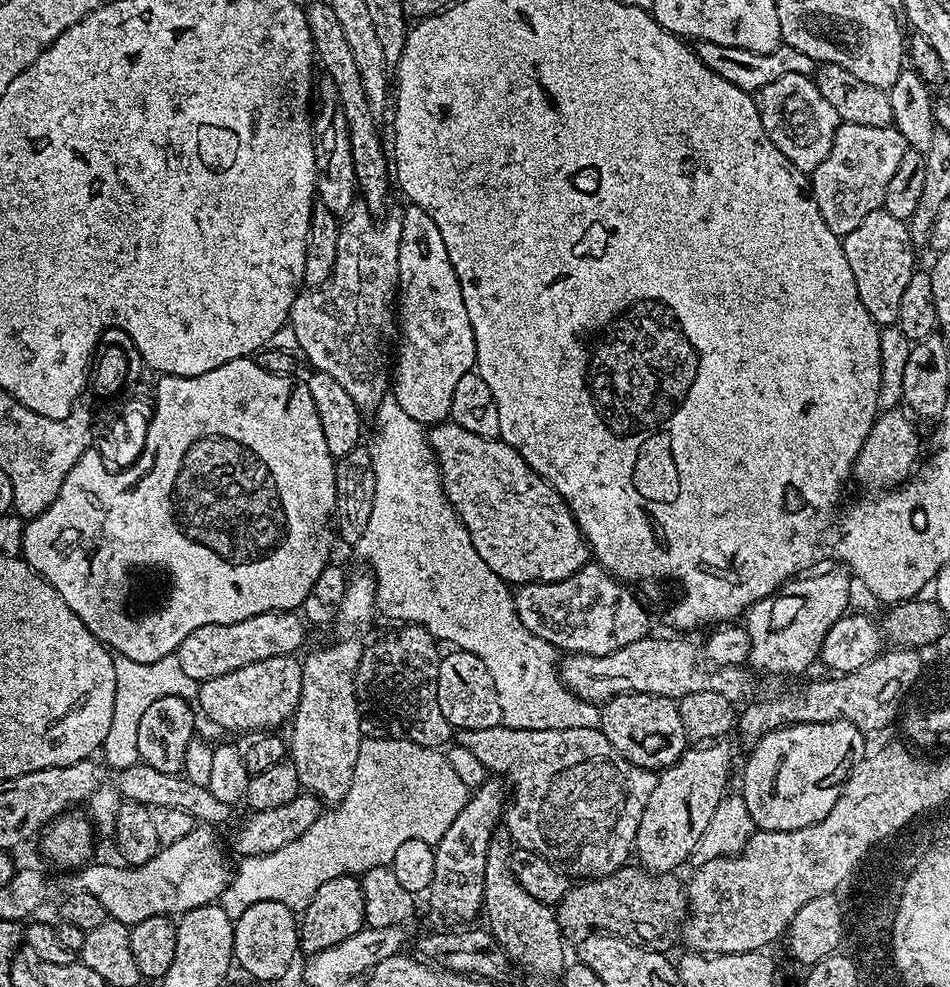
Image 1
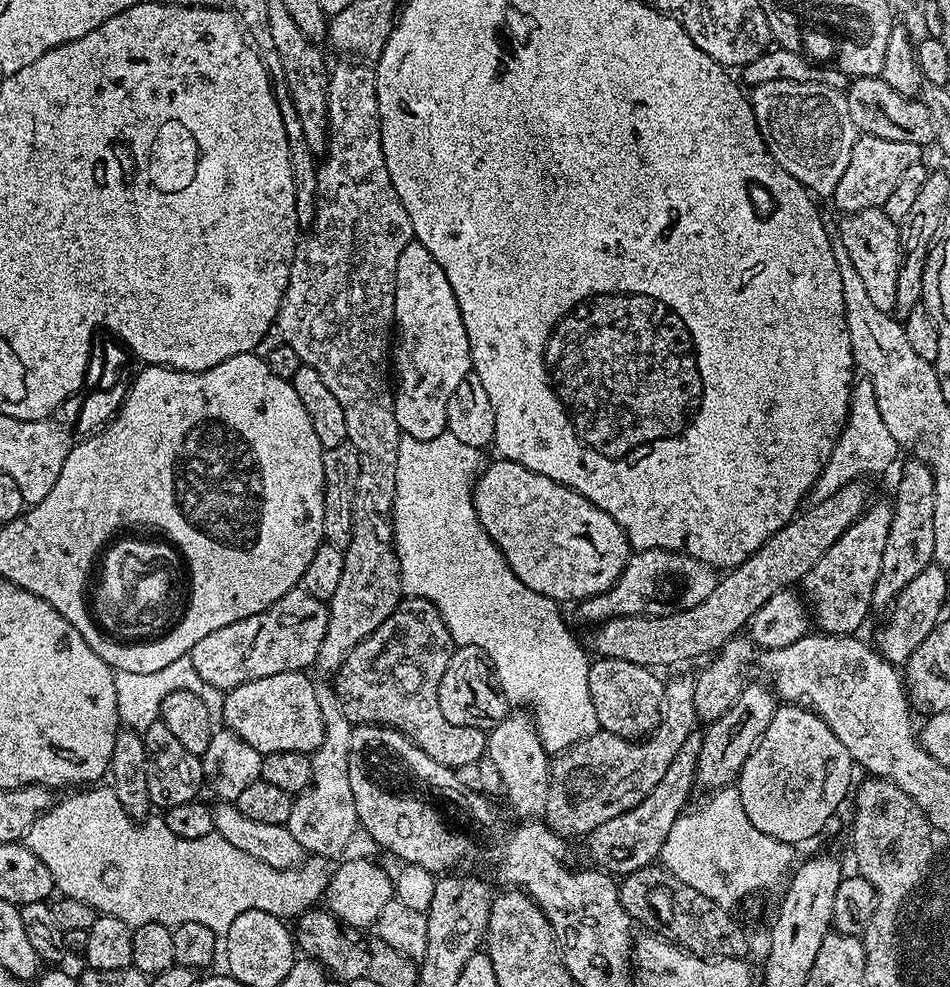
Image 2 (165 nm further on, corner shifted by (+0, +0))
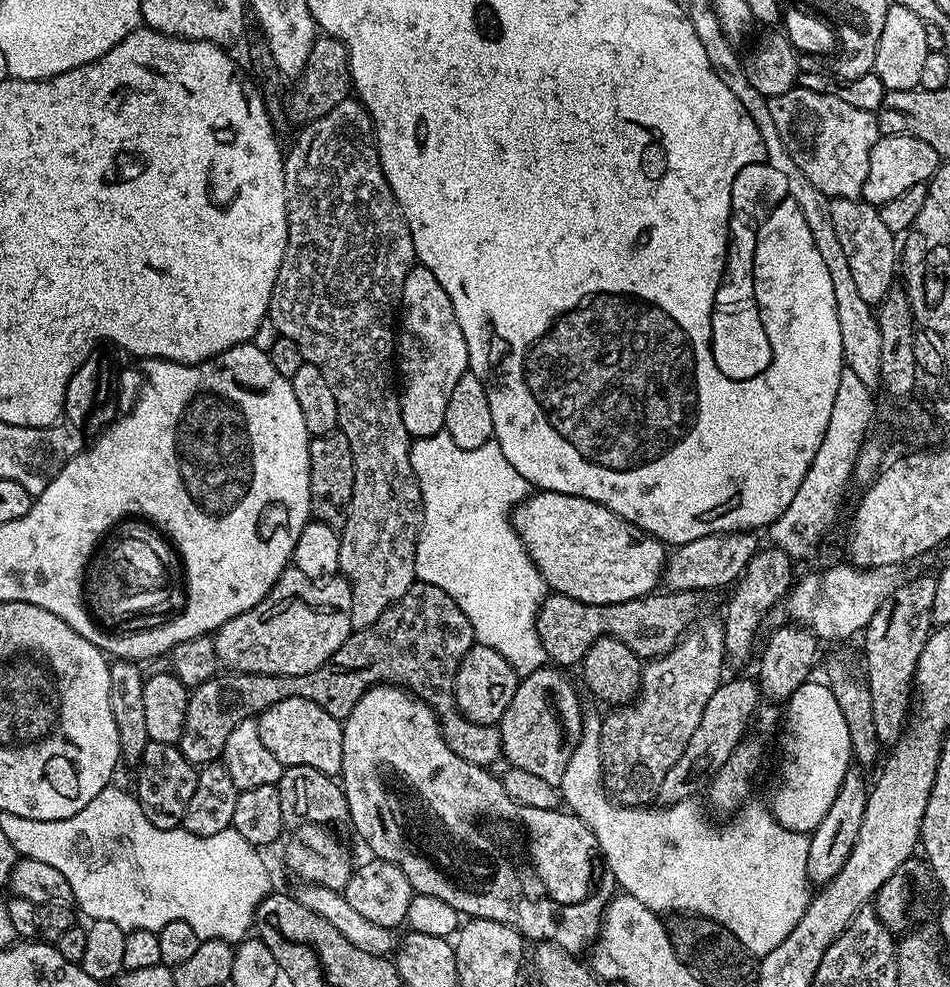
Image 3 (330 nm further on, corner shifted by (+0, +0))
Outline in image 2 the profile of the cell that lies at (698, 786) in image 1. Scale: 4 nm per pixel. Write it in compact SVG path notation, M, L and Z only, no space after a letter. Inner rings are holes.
M745 683L742 694L738 694L738 702L734 702L734 706L730 706L730 710L726 710L726 714L722 714L722 718L711 721L707 725L708 732L703 733L702 754L698 754L698 766L696 767L697 785L700 788L708 788L707 790L729 787L739 777L742 766L748 761L750 754L756 751L756 743L766 734L766 726L770 726L770 722L777 711L777 697L767 683Z

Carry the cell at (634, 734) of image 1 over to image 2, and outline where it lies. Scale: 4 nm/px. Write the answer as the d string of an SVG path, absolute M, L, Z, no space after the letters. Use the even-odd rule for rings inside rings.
M601 656L593 659L588 665L588 681L590 682L590 702L594 702L594 714L597 725L603 731L621 736L623 740L639 740L650 735L658 726L660 711L664 708L665 681L659 680L657 673L651 668L643 668L634 662L626 662L622 658Z

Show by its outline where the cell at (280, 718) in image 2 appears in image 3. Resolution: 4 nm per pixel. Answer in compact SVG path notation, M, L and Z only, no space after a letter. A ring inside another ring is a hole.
M294 696L282 698L280 702L274 702L264 712L261 712L256 720L258 734L262 738L262 746L278 758L278 762L285 766L314 766L314 770L322 770L329 774L339 773L342 766L342 734L344 733L341 721L334 719L322 706L310 702L310 698Z

